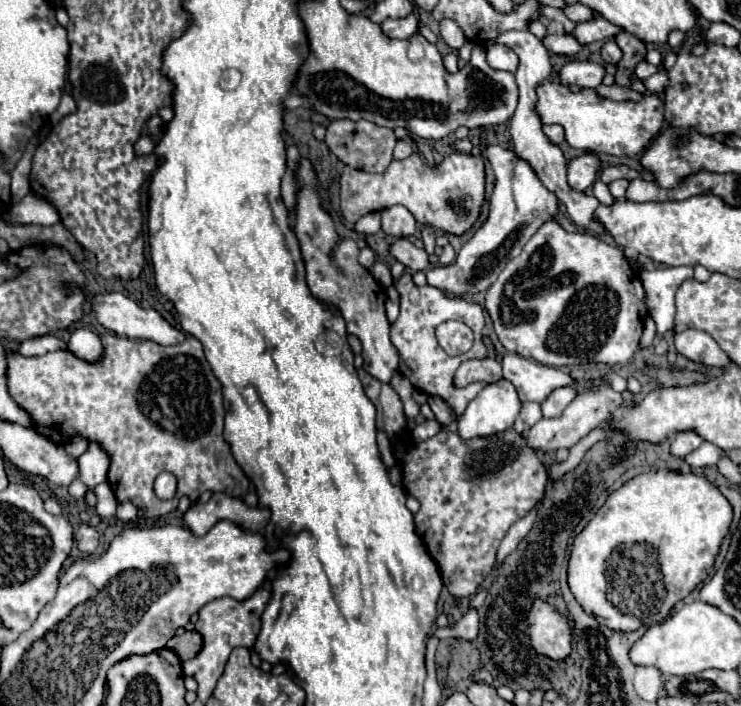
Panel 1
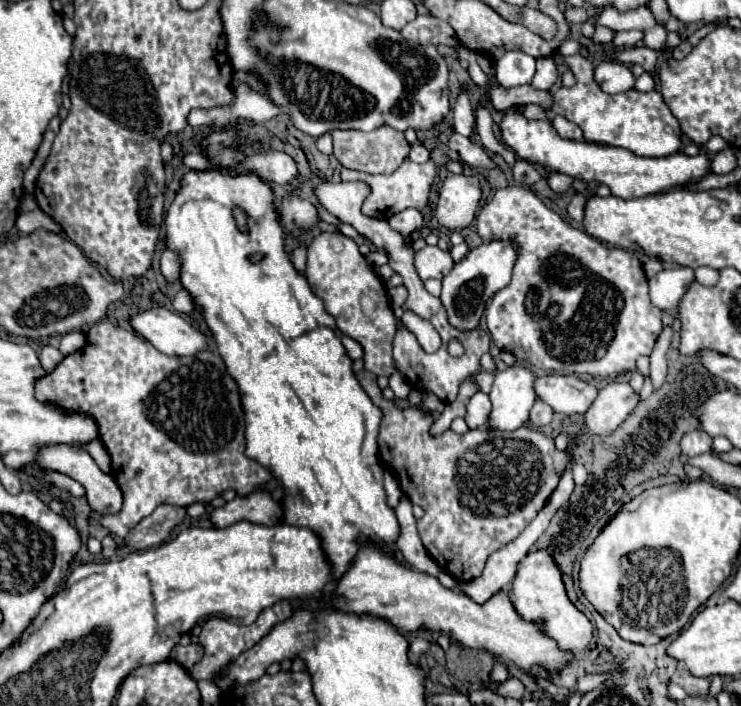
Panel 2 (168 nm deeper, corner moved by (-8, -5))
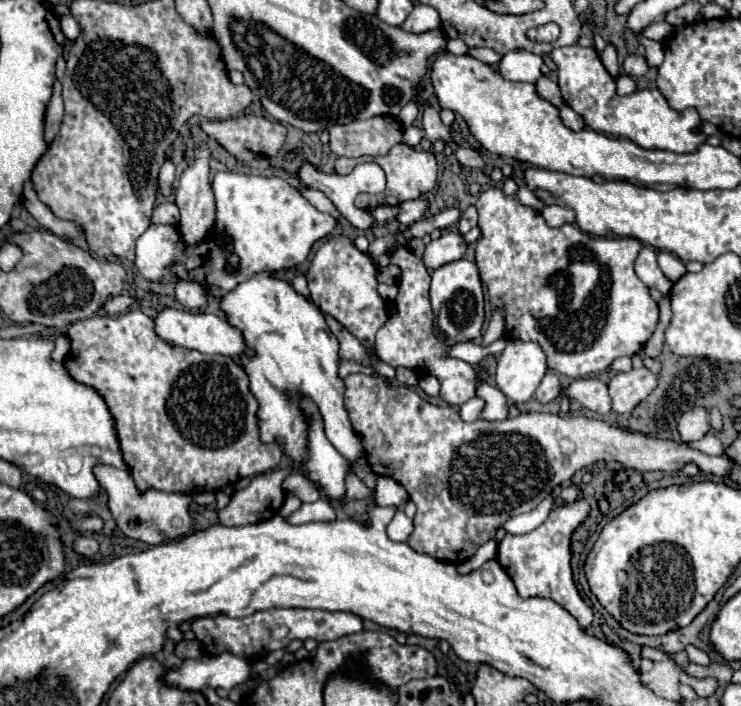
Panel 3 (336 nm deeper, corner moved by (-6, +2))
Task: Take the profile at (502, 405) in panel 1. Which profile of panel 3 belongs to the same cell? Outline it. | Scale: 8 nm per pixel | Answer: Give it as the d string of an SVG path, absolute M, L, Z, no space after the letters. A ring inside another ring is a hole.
M507 338L507 346L497 360L497 388L509 402L519 406L531 400L545 372L545 352L537 342Z

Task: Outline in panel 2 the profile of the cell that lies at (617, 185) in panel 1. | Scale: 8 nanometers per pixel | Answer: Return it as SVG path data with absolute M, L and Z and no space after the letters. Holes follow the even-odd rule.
M521 109L507 111L501 121L501 135L503 141L523 159L531 163L541 163L547 169L573 175L581 181L599 181L611 189L615 197L621 199L633 199L633 197L645 197L653 193L667 191L675 185L685 185L689 179L699 179L701 175L709 173L709 157L697 155L687 157L683 153L673 153L669 157L659 159L647 159L637 157L627 149L621 147L605 147L597 143L587 141L569 141L561 139L555 129L549 125L549 121L527 121L521 115Z

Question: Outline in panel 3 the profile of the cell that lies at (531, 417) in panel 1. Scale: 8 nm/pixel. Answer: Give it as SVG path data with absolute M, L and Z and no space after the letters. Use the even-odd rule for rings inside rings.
M547 372L547 374L545 374L545 378L541 380L541 384L539 384L537 392L535 392L535 398L537 398L539 402L547 404L547 402L551 402L553 398L557 398L557 396L559 396L559 392L561 392L561 384L559 384L557 374Z

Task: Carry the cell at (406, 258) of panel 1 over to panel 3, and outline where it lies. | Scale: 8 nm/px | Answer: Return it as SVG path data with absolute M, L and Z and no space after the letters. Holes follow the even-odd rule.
M445 232L441 238L427 244L423 262L425 262L425 266L439 268L447 262L455 262L455 260L463 258L465 250L467 250L467 242L463 240L463 236L459 232Z

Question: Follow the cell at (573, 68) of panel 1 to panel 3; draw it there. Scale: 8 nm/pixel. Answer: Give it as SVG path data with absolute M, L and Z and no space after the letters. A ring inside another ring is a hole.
M629 54L627 58L625 58L625 74L627 76L643 76L645 72L647 72L647 68L649 68L649 64L647 64L647 60L643 58L643 56L637 56L637 54Z

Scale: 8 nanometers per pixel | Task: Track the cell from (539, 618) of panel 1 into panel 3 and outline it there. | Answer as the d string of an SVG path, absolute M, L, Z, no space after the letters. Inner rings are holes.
M579 500L575 504L561 504L555 506L549 514L549 518L531 534L525 536L513 536L505 534L505 538L499 544L497 550L497 562L501 568L511 576L511 580L517 586L519 596L531 598L551 598L567 612L571 612L581 628L587 628L593 622L593 610L583 602L579 596L575 582L573 582L573 572L571 572L571 536L575 528L587 520L591 512L591 506L585 500Z

